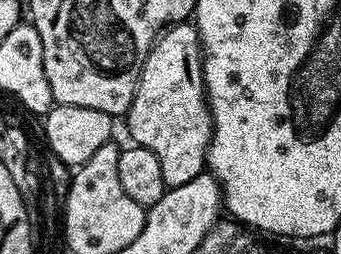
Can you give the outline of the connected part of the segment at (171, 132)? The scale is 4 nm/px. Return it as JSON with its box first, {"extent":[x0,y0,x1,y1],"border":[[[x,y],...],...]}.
{"extent":[126,20,212,187],"border":[[[185,20],[167,27],[150,48],[150,52],[146,56],[144,67],[140,73],[140,79],[136,85],[134,100],[130,104],[126,115],[126,121],[128,121],[128,134],[132,137],[129,139],[135,145],[142,148],[150,148],[150,152],[154,152],[154,156],[158,159],[158,165],[162,168],[162,180],[165,187],[186,184],[186,180],[194,180],[194,176],[205,173],[206,163],[208,161],[208,145],[212,143],[212,113],[208,111],[208,100],[204,92],[204,55],[200,48],[200,37],[198,36],[195,25],[191,21]]]}

